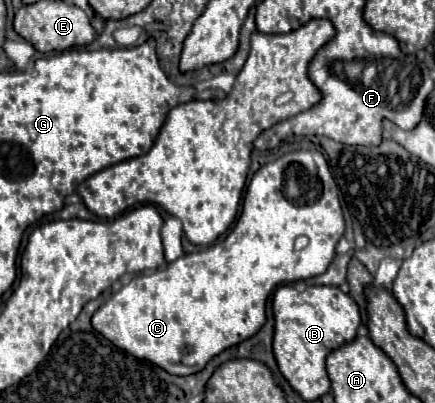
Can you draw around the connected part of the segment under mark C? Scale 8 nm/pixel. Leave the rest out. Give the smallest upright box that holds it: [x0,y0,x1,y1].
[92,150,344,376]

